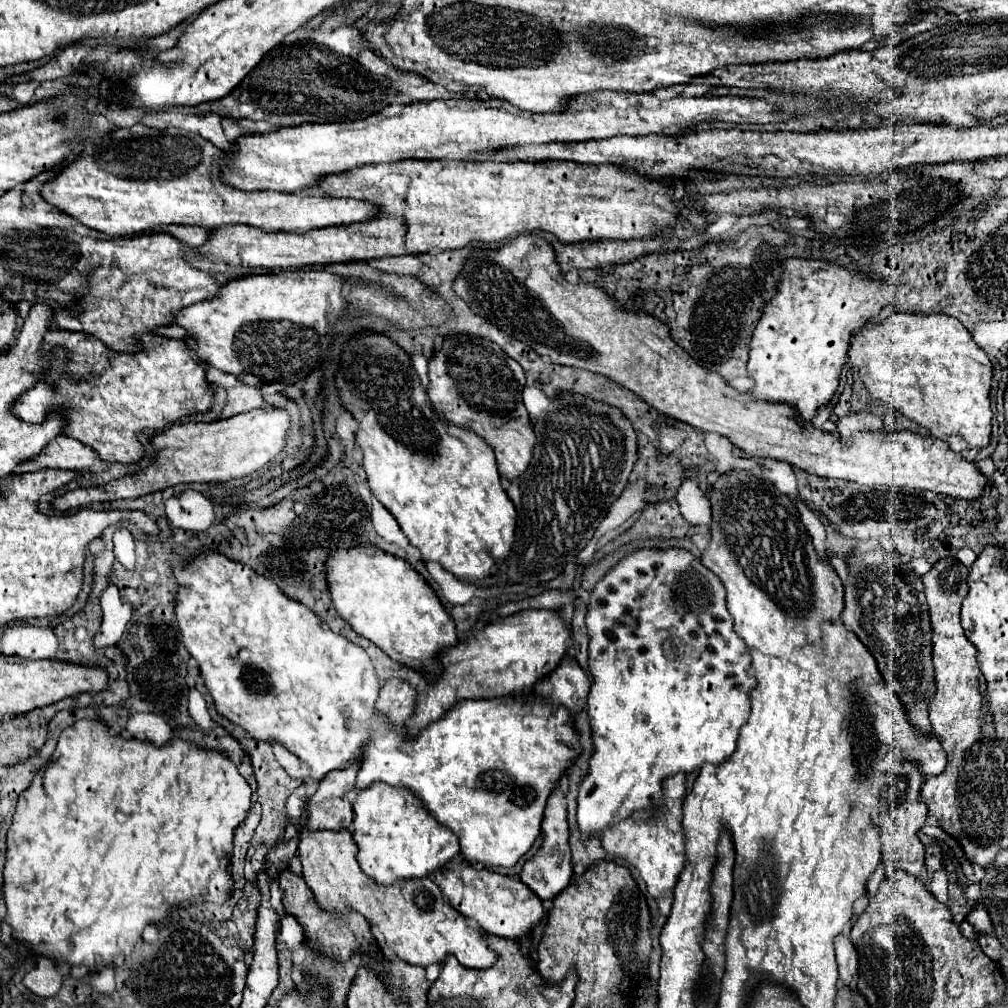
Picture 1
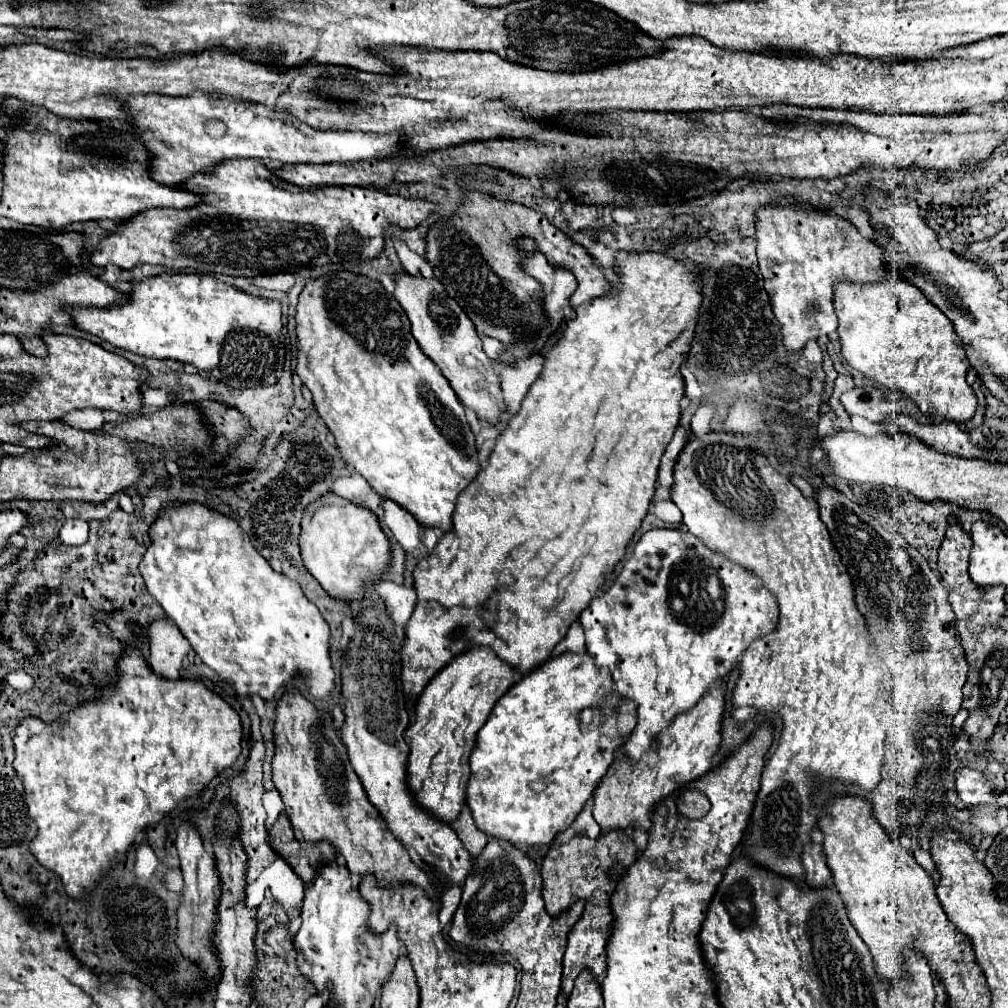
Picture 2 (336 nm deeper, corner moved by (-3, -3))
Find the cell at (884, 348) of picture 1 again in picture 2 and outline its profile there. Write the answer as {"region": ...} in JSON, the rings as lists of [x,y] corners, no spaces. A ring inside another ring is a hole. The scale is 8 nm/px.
{"region":[[[888,276],[884,278],[884,282],[872,284],[854,284],[842,280],[834,286],[834,306],[838,316],[842,356],[854,370],[862,372],[866,378],[882,386],[904,392],[916,402],[922,414],[932,418],[932,422],[966,422],[974,416],[976,396],[966,382],[966,372],[970,366],[962,350],[960,338],[956,336],[952,322],[914,284],[898,276]]]}

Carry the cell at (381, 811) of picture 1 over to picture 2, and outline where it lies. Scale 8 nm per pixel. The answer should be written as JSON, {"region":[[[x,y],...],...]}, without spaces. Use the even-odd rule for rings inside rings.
{"region":[[[470,648],[440,670],[420,694],[414,722],[406,730],[410,744],[408,788],[416,802],[438,820],[450,822],[458,818],[470,778],[468,758],[474,750],[476,734],[516,678],[518,674],[490,648]]]}

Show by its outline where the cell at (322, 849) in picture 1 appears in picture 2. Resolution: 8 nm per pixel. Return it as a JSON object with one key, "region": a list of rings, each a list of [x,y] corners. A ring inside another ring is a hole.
{"region":[[[288,690],[278,700],[276,706],[276,724],[274,724],[274,746],[276,754],[272,760],[272,782],[282,796],[286,814],[292,822],[292,830],[298,840],[330,840],[332,846],[346,858],[346,866],[356,874],[374,874],[382,886],[396,886],[398,882],[412,882],[426,890],[428,896],[434,896],[432,882],[428,874],[412,862],[408,850],[394,838],[394,834],[386,828],[380,812],[370,804],[354,768],[350,766],[346,748],[336,734],[332,714],[324,708],[318,708],[308,698],[304,698],[298,690]]]}

